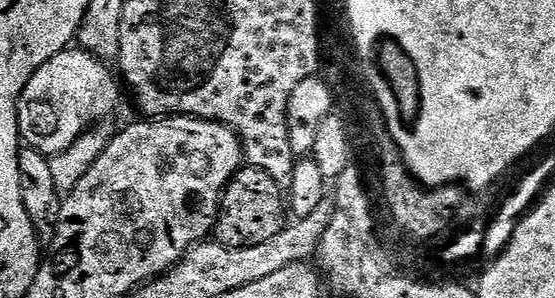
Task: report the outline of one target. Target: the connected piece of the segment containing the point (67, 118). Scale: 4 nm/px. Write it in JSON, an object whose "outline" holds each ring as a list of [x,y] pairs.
{"outline":[[[71,46],[64,52],[57,52],[24,86],[18,99],[18,135],[29,147],[43,152],[45,156],[58,156],[68,150],[95,122],[102,122],[105,116],[110,116],[118,108],[118,84],[115,73],[109,72],[107,65],[98,57],[86,52],[83,48]]]}

